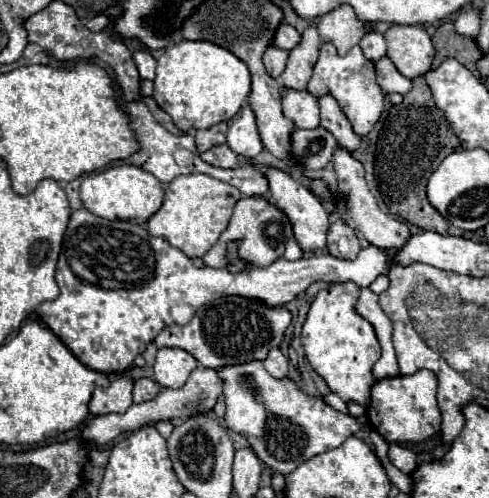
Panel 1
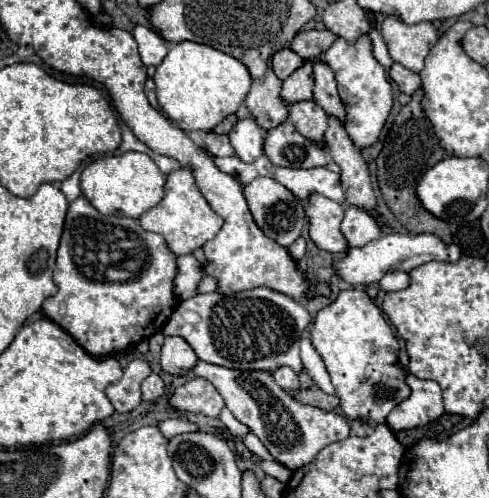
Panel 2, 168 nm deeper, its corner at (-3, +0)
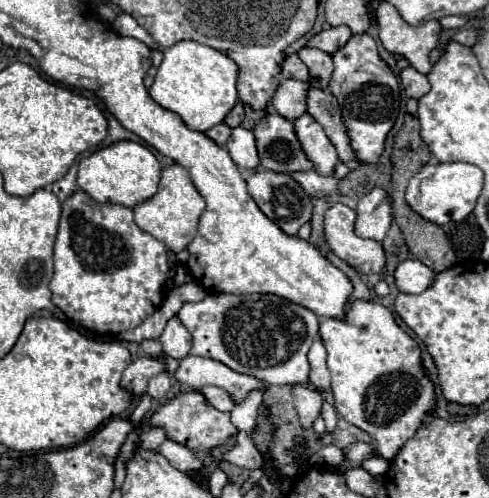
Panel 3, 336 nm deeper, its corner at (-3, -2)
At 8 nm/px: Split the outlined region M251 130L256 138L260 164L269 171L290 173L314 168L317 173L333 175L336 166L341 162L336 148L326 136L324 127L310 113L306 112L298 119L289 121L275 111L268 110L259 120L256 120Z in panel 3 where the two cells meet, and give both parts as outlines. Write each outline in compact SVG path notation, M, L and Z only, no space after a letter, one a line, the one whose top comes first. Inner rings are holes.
M268 110L251 129L256 138L260 164L275 173L308 171L314 164L302 149L293 121Z
M307 112L298 119L294 119L293 125L302 149L314 164L314 170L320 174L333 175L341 161L336 148L326 136L324 127Z

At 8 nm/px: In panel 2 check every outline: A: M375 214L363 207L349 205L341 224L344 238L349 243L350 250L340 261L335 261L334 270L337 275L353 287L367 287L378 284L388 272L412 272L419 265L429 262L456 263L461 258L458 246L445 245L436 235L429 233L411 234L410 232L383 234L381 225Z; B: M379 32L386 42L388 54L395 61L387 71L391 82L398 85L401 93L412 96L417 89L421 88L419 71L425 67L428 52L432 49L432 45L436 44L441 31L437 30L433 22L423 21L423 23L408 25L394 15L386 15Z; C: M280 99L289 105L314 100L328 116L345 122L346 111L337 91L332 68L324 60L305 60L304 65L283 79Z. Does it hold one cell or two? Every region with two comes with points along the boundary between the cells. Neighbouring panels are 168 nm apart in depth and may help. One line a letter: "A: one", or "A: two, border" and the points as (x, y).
A: two, border (383, 234), (361, 246), (351, 248)
B: two, border (395, 63), (399, 62), (418, 72)
C: two, border (311, 62), (312, 81), (313, 99)

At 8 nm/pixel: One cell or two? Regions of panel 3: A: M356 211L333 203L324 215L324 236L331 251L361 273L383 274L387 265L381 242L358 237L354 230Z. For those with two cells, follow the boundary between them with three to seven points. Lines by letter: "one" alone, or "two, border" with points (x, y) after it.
A: one

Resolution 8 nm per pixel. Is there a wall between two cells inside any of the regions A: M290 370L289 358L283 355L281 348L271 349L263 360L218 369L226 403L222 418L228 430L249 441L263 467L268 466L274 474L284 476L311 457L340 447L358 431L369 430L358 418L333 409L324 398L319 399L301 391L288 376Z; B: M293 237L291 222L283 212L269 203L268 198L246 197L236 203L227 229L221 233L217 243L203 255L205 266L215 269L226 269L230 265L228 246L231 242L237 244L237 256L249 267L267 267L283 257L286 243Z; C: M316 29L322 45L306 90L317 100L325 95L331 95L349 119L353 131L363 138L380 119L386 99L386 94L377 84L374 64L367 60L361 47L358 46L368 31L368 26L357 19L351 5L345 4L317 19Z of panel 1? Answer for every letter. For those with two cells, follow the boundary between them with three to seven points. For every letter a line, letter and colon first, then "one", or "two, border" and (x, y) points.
A: two, border (262, 360), (262, 365), (273, 376), (277, 378), (287, 376)
B: one
C: two, border (322, 42), (330, 42), (340, 55), (344, 55), (353, 46), (357, 46)

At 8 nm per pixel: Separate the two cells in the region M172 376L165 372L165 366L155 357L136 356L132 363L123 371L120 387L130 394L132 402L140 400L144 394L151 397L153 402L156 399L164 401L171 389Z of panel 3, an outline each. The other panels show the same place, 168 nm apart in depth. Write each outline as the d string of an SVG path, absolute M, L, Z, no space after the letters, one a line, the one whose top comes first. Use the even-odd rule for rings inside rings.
M136 356L123 371L120 387L130 394L132 402L140 400L147 394L147 385L152 377L165 372L165 366L155 357Z
M167 372L160 373L150 379L147 385L147 395L151 397L153 402L156 402L156 399L162 399L158 402L162 402L166 399L166 395L171 389L171 380L172 376Z

